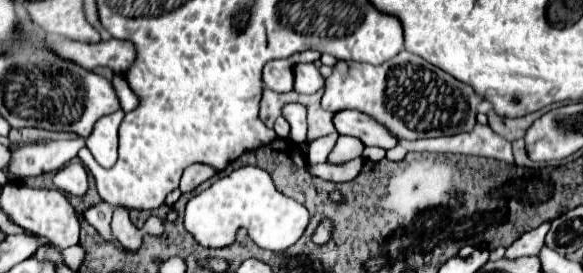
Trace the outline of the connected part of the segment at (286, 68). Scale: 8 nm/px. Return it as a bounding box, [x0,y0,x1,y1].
[264,49,320,93]

